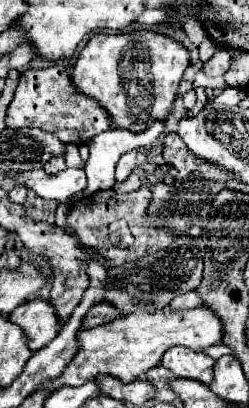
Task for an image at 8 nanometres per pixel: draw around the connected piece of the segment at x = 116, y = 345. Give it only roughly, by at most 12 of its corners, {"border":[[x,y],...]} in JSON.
{"border":[[206,307],[134,311],[80,331],[58,379],[132,383],[174,345],[204,351],[222,339]]}

